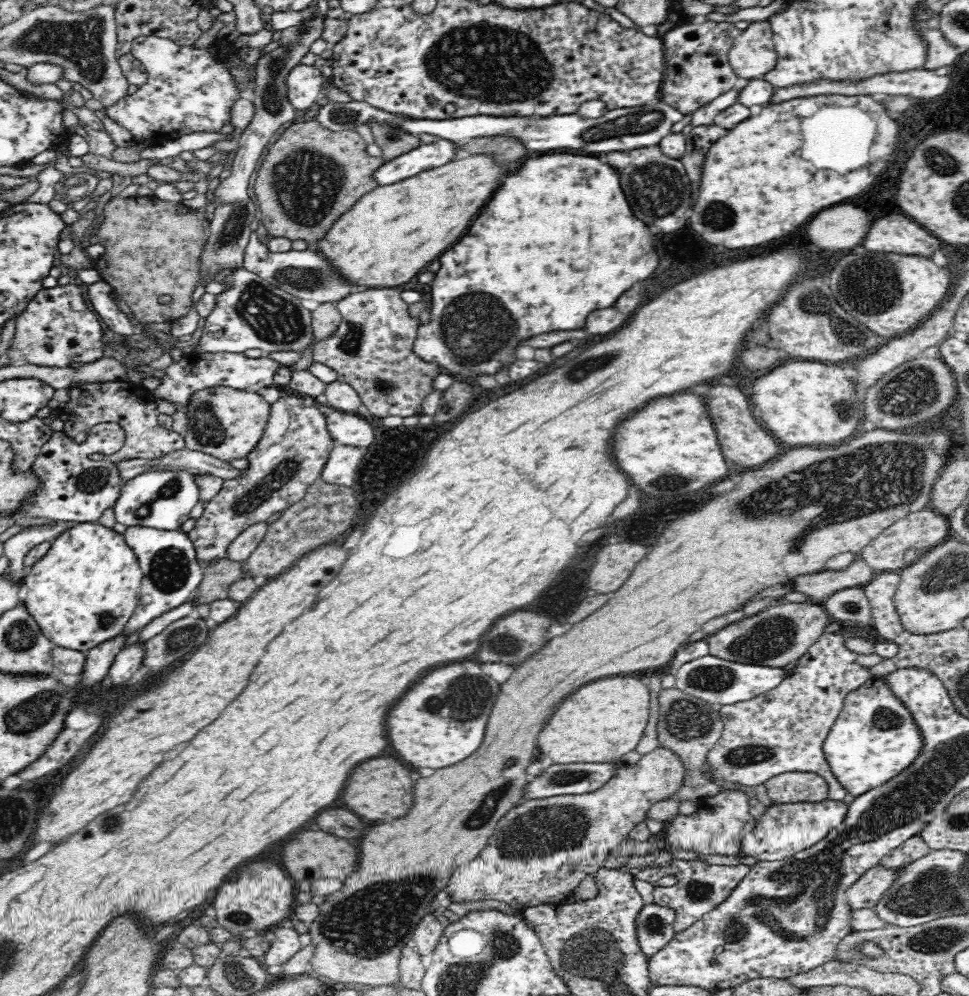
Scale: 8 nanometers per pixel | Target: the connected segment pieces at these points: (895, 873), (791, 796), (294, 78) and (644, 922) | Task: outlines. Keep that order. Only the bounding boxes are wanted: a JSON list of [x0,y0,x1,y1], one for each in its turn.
[[846,863,901,910],[763,772,828,804],[286,65,327,110],[636,904,676,958]]

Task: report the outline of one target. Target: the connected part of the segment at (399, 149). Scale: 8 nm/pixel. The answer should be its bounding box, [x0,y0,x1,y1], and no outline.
[367,121,421,161]

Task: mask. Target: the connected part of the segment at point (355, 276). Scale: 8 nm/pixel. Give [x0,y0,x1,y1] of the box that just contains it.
[316,153,512,290]

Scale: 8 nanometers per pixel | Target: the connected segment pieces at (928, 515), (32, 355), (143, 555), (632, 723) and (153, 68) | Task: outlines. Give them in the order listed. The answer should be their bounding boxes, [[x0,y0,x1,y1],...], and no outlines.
[[857,507,952,572],[3,282,104,367],[123,526,203,636],[538,678,650,765],[103,29,273,147]]

